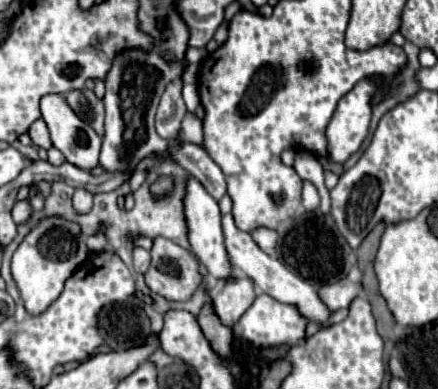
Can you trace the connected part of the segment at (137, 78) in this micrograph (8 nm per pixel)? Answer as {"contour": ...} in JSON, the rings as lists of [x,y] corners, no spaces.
{"contour":[[[140,47],[122,49],[114,55],[112,67],[106,75],[106,95],[102,99],[106,107],[106,135],[100,151],[100,165],[106,171],[130,171],[146,155],[172,147],[170,141],[158,137],[154,129],[154,115],[160,95],[164,93],[170,81],[178,79],[180,71],[182,65],[166,63],[160,53],[144,51]]]}

